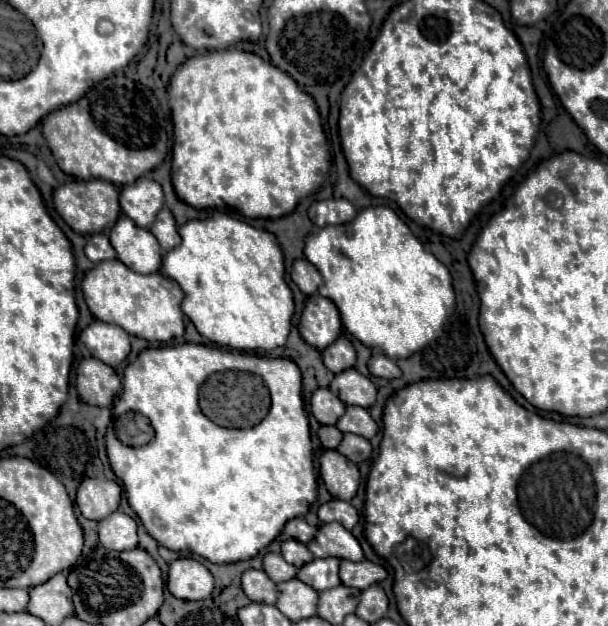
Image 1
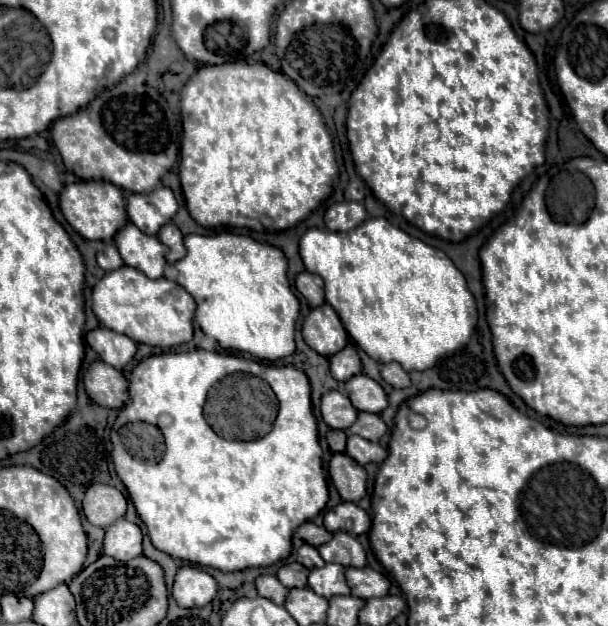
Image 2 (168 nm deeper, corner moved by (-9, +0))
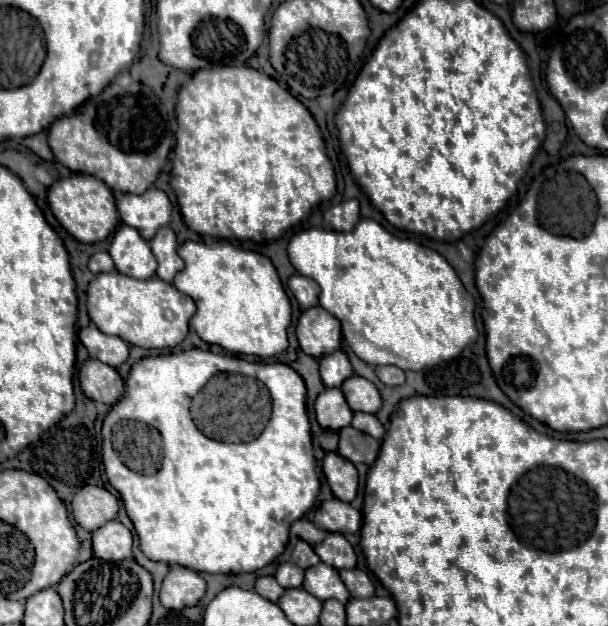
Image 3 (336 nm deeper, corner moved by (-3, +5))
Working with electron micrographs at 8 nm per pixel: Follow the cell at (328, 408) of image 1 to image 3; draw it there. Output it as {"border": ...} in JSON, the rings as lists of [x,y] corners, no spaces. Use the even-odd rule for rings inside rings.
{"border":[[[326,388],[322,394],[318,394],[314,408],[320,426],[328,430],[340,430],[348,426],[354,416],[340,388]]]}

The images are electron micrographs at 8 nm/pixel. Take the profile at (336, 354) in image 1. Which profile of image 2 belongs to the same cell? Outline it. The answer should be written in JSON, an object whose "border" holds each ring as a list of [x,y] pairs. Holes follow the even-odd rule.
{"border":[[[346,345],[346,349],[338,351],[334,357],[330,357],[330,371],[336,381],[348,381],[354,375],[362,373],[360,357],[352,345]]]}

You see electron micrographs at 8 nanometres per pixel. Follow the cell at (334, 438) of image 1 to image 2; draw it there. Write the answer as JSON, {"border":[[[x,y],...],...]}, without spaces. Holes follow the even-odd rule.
{"border":[[[328,431],[326,435],[328,439],[328,447],[334,451],[334,453],[342,453],[346,449],[346,433],[344,431]]]}

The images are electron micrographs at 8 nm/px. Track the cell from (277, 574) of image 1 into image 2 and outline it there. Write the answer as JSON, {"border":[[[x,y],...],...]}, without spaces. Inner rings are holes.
{"border":[[[288,563],[278,569],[278,579],[284,587],[294,589],[294,587],[306,587],[308,585],[308,569],[300,563]]]}

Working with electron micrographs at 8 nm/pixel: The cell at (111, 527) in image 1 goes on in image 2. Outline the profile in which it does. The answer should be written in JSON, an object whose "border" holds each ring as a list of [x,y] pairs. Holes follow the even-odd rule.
{"border":[[[118,519],[110,527],[106,527],[104,537],[104,555],[110,555],[118,561],[130,561],[142,555],[142,531],[138,525]]]}

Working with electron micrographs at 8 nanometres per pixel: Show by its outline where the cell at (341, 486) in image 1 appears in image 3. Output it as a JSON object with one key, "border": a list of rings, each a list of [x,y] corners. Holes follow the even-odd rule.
{"border":[[[328,452],[322,462],[322,470],[336,498],[352,502],[358,490],[358,472],[350,460],[344,460],[338,452]]]}

